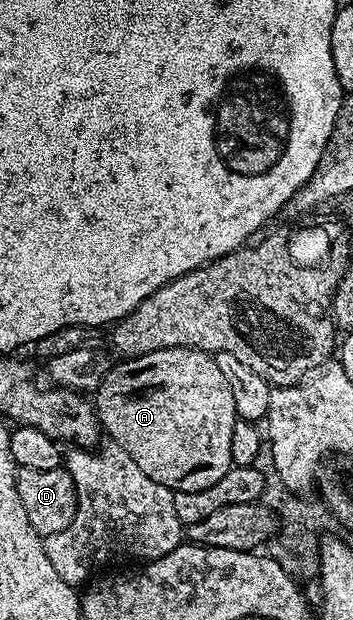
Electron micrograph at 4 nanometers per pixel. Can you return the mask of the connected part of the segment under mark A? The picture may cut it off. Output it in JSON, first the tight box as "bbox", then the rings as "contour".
{"bbox":[95,346,239,492],"contour":[[[172,346],[162,350],[152,350],[146,354],[141,354],[138,358],[127,358],[110,365],[109,371],[105,374],[105,379],[99,384],[95,392],[95,409],[97,420],[101,423],[101,429],[106,435],[110,434],[112,441],[121,447],[139,468],[151,480],[163,484],[169,490],[174,492],[199,492],[203,488],[211,488],[211,484],[217,483],[222,476],[227,476],[227,472],[233,466],[231,460],[231,432],[235,429],[235,424],[239,421],[237,409],[235,408],[235,396],[231,396],[231,387],[227,385],[227,380],[223,377],[223,371],[220,370],[219,364],[215,364],[213,354],[203,351],[194,350],[191,346]]]}

